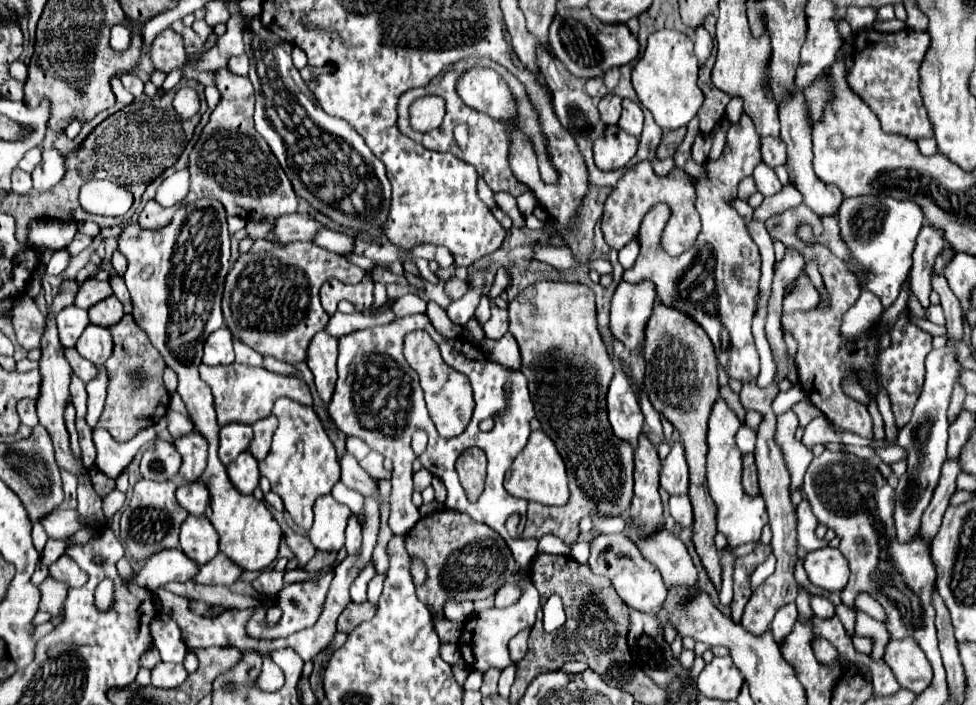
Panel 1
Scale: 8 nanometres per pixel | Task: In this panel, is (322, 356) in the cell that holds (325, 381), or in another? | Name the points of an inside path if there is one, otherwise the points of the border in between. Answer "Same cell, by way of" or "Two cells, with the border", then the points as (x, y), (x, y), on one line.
Same cell, by way of (323, 379)

